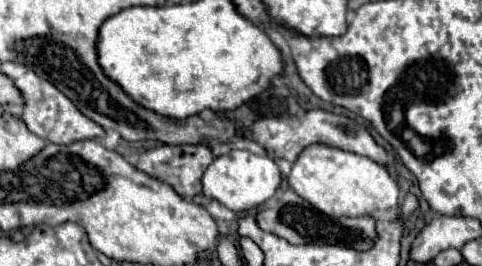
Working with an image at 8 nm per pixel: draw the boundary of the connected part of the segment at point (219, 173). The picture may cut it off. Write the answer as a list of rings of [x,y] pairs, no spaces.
[[[231,150],[211,162],[203,174],[203,194],[207,198],[219,200],[233,212],[253,210],[275,196],[281,184],[281,174],[277,164],[269,156],[257,156],[247,150]]]

